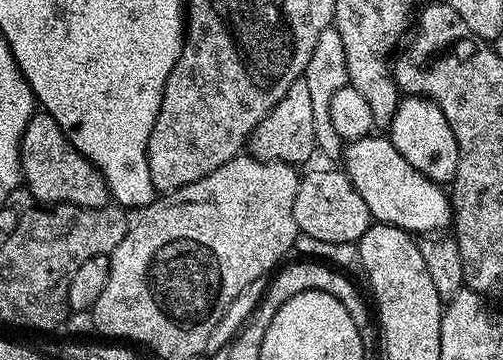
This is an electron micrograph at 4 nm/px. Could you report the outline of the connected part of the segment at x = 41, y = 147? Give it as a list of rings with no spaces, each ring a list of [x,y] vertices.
[[[44,111],[34,112],[33,118],[23,127],[21,146],[21,179],[24,188],[43,205],[74,205],[98,209],[110,204],[109,188],[103,175],[63,135],[59,123]]]

